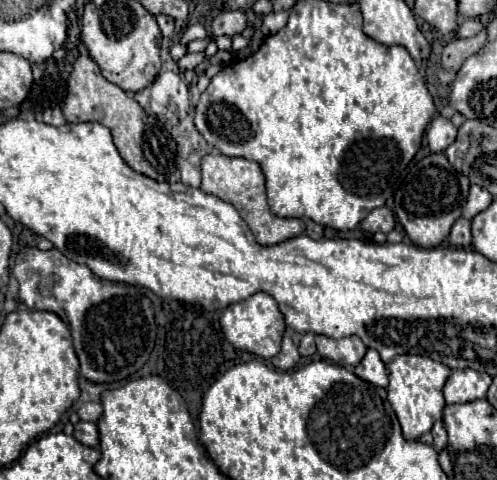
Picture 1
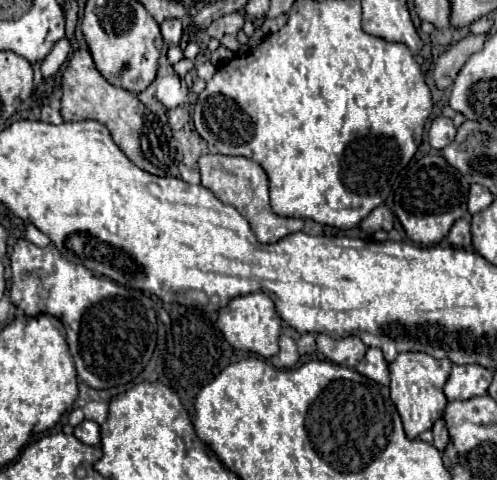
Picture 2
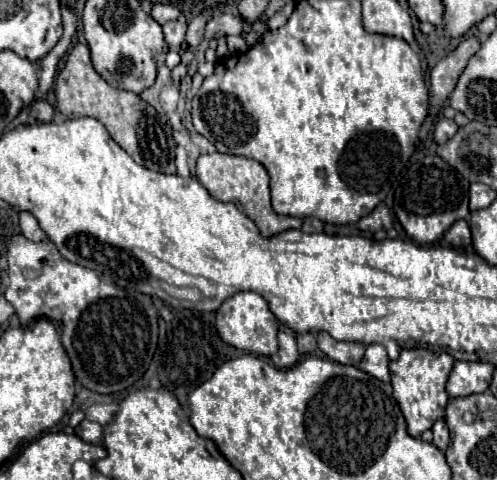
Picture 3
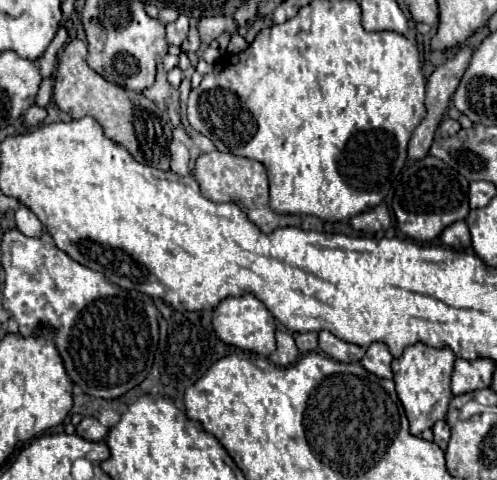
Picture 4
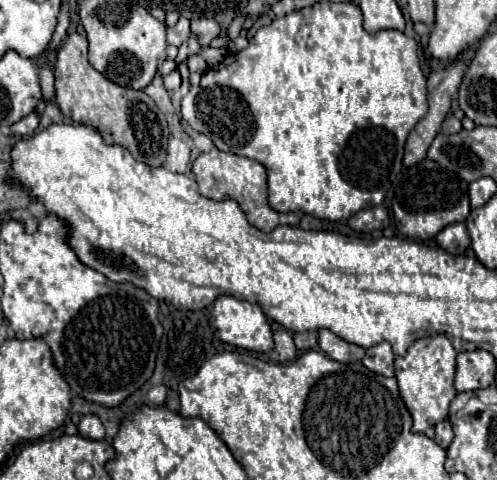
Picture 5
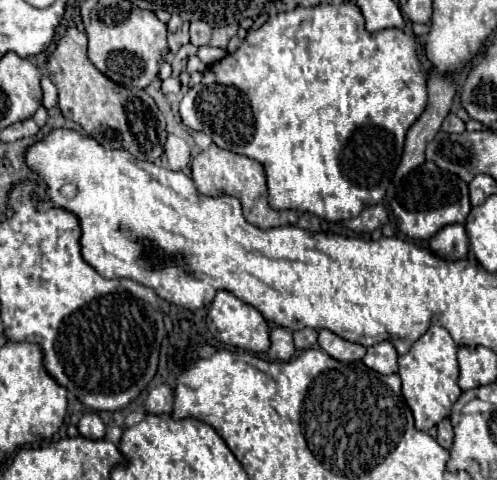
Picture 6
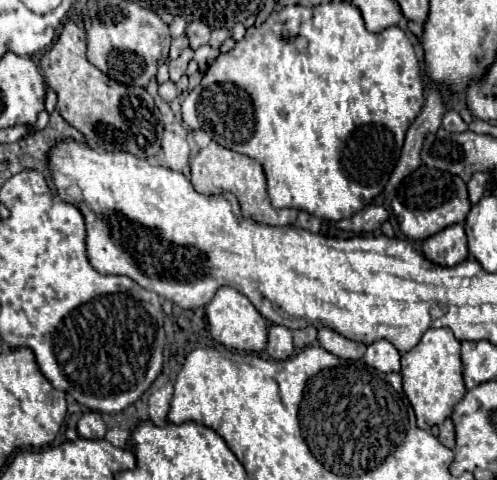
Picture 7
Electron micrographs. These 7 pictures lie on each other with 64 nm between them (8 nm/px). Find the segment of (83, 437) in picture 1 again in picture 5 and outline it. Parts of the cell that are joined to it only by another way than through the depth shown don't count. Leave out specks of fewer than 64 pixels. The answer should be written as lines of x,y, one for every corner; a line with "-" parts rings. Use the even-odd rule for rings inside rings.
88,414
88,416
82,416
82,420
78,424
78,434
84,438
90,438
90,440
102,440
106,432
104,432
100,418
94,414

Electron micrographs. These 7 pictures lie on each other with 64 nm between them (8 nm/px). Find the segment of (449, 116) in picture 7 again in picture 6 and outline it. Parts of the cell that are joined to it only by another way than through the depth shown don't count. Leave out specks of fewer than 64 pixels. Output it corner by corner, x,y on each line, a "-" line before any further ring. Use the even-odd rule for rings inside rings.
450,112
450,114
444,118
442,130
444,130
444,132
464,132
464,130
466,130
466,126
464,126
464,122
462,122
456,114
452,114
452,112

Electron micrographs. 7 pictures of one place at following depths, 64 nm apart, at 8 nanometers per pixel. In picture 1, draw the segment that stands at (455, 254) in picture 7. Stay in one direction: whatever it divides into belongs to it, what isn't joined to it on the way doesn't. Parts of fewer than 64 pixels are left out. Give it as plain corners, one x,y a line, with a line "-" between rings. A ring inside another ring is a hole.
460,218
456,220
456,224
450,230
450,244
452,246
460,246
460,248
468,248
472,244
472,234
470,234
470,220

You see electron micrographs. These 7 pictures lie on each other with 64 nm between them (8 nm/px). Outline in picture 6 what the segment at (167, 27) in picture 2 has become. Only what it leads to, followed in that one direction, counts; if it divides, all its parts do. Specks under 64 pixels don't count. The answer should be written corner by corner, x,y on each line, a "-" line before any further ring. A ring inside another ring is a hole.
184,22
184,26
182,26
182,30
180,30
180,32
168,34
170,52
172,52
172,54
176,54
176,52
178,52
178,48
180,48
182,44
188,44
188,40
190,40
190,36
188,36
188,24

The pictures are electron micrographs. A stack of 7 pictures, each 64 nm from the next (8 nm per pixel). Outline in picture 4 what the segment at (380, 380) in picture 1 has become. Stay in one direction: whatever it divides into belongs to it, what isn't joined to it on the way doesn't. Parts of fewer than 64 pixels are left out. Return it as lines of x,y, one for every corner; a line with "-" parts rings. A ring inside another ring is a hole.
382,342
370,344
366,350
366,356
362,358
362,366
380,378
392,378
390,362
392,362
392,354
390,354
388,346

